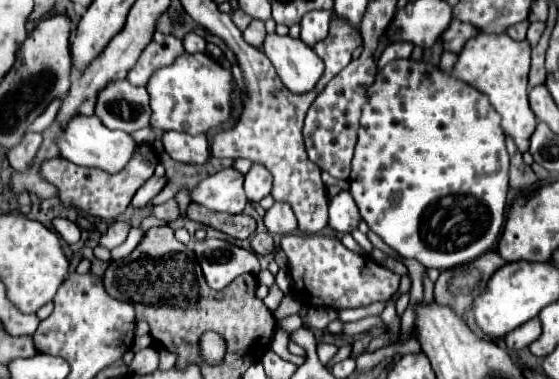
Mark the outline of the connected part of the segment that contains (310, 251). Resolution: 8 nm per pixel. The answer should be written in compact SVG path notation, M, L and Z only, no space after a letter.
M286 234L280 236L280 248L288 258L292 292L308 306L330 306L336 310L370 306L372 302L390 300L400 284L398 274L372 260L364 260L364 256L350 252L342 242L330 242L322 234Z

